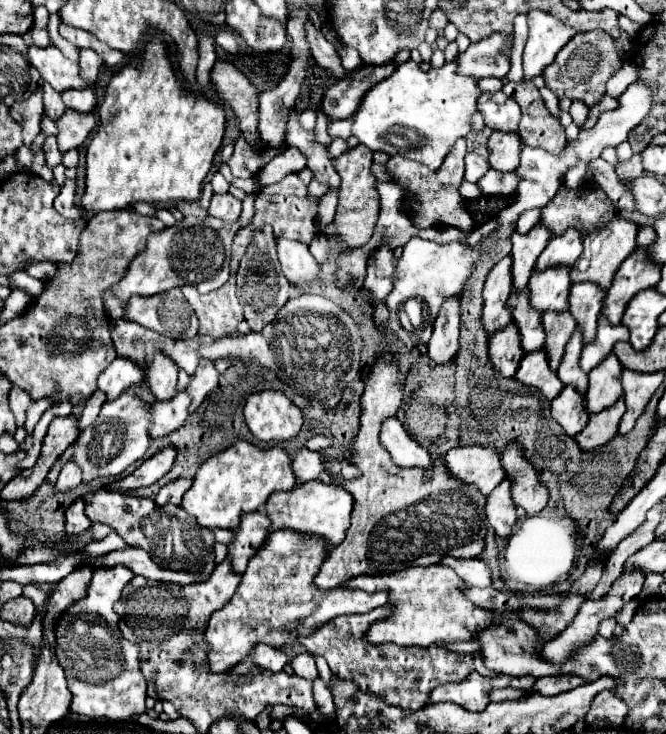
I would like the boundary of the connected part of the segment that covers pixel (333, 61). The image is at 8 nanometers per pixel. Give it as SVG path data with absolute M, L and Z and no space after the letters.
M306 22L306 34L308 34L308 42L310 42L310 54L316 60L318 66L322 66L324 70L332 72L336 78L344 78L346 70L340 62L338 52L334 50L334 46L324 38L322 30L318 30L312 22Z

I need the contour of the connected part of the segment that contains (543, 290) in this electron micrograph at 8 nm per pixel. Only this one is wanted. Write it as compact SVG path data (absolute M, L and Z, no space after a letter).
M552 266L548 270L536 270L528 282L532 306L540 312L568 310L570 294L570 266Z

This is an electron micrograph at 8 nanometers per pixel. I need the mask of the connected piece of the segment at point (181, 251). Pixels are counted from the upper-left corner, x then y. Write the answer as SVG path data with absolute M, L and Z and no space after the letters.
M190 216L174 224L172 228L164 228L162 232L152 234L148 238L146 250L138 254L134 262L130 262L120 282L116 282L102 296L110 318L112 320L122 318L124 306L130 296L154 296L186 284L196 286L200 282L206 284L206 292L220 288L230 276L230 246L238 228L240 228L238 222L228 224L214 216L206 216L204 220Z

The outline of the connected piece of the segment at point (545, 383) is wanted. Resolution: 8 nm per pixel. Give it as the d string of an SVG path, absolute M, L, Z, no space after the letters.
M534 350L534 354L526 354L516 372L516 380L538 388L548 400L556 398L564 388L564 384L558 380L558 374L552 372L546 362L546 350Z

